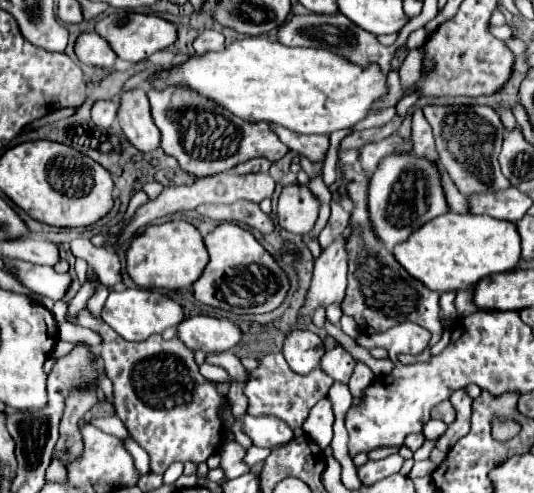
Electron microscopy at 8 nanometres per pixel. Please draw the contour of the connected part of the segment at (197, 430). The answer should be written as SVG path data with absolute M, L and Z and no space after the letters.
M88 308L66 320L90 328L102 338L100 358L106 364L108 378L114 382L116 416L150 454L152 472L164 474L172 462L200 464L220 450L224 442L224 422L218 412L224 404L224 396L218 392L218 384L200 376L192 350L184 346L180 338L164 340L162 336L152 336L138 344L126 342L116 336L102 318L92 316Z

